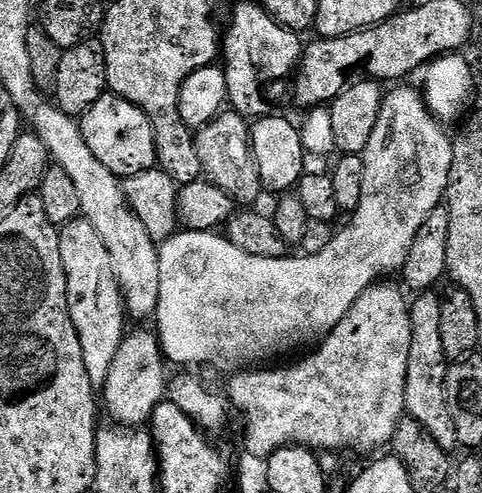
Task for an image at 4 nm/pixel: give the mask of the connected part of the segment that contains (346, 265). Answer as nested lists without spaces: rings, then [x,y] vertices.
[[[397,86],[394,92],[386,91],[384,93],[381,109],[379,110],[379,122],[375,122],[375,131],[371,134],[371,142],[367,142],[365,151],[360,153],[361,161],[363,162],[363,198],[359,198],[359,206],[354,212],[348,217],[349,225],[345,229],[338,231],[334,235],[333,241],[322,250],[319,254],[311,254],[310,256],[304,254],[296,254],[297,256],[292,256],[292,254],[286,254],[280,256],[279,258],[255,258],[251,254],[243,254],[243,250],[239,250],[239,246],[231,246],[231,242],[225,239],[224,235],[218,234],[216,231],[211,232],[190,232],[188,230],[178,230],[169,237],[168,240],[160,241],[159,251],[157,257],[159,258],[159,302],[157,303],[157,311],[155,313],[155,321],[157,320],[157,325],[155,325],[155,331],[158,340],[161,341],[161,352],[165,356],[166,361],[170,365],[173,364],[210,364],[213,368],[218,368],[221,372],[229,372],[228,374],[236,374],[238,372],[243,372],[252,369],[254,366],[265,366],[273,360],[276,356],[281,356],[284,352],[293,352],[296,348],[301,348],[304,344],[312,345],[314,342],[320,341],[322,338],[328,336],[329,331],[331,331],[336,324],[341,321],[347,314],[347,310],[351,310],[351,306],[355,306],[355,302],[359,298],[359,294],[363,294],[368,290],[370,286],[378,283],[382,278],[389,278],[392,272],[400,273],[405,266],[405,259],[407,254],[411,250],[411,246],[415,242],[415,234],[419,234],[419,226],[423,226],[423,222],[427,222],[427,218],[436,208],[442,207],[443,201],[446,199],[447,193],[449,191],[449,175],[451,174],[451,158],[453,157],[453,141],[451,139],[450,133],[445,133],[446,130],[439,121],[429,112],[428,106],[425,104],[425,97],[416,88],[417,92],[413,88],[401,88],[405,86]]]

